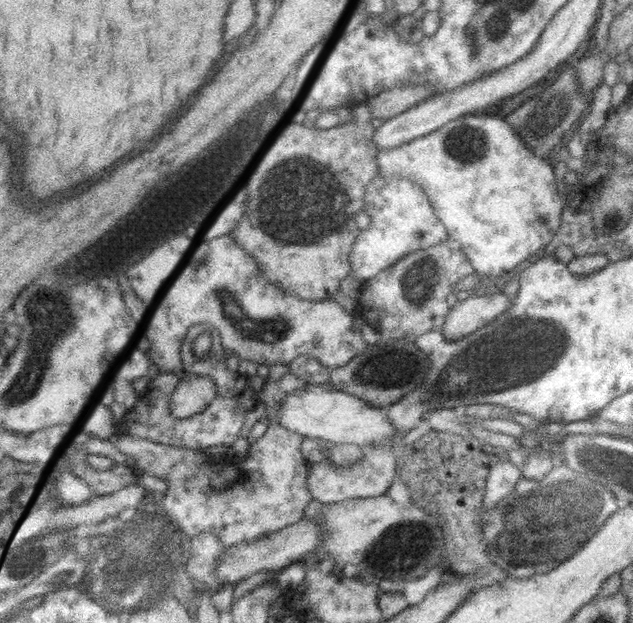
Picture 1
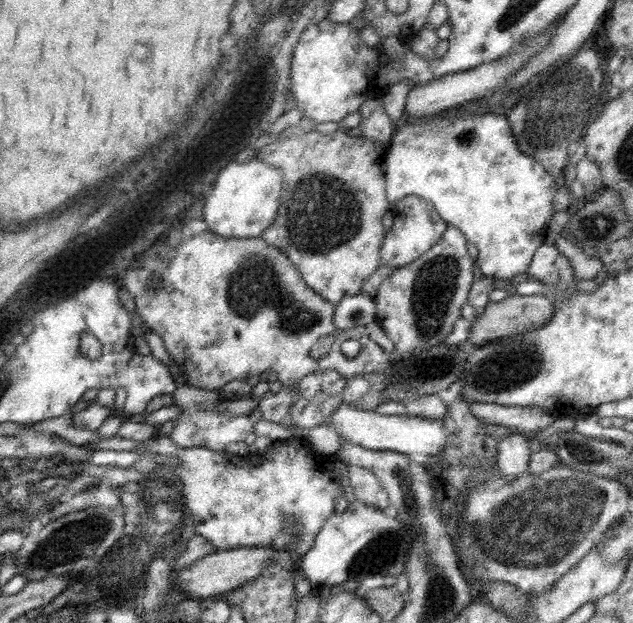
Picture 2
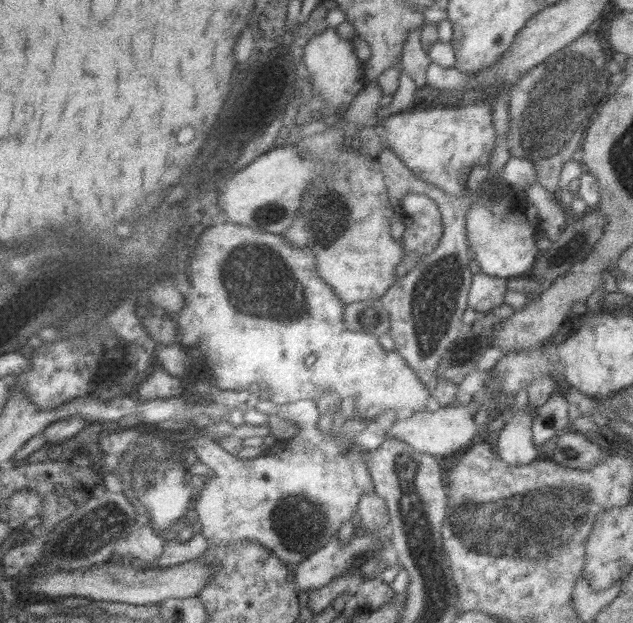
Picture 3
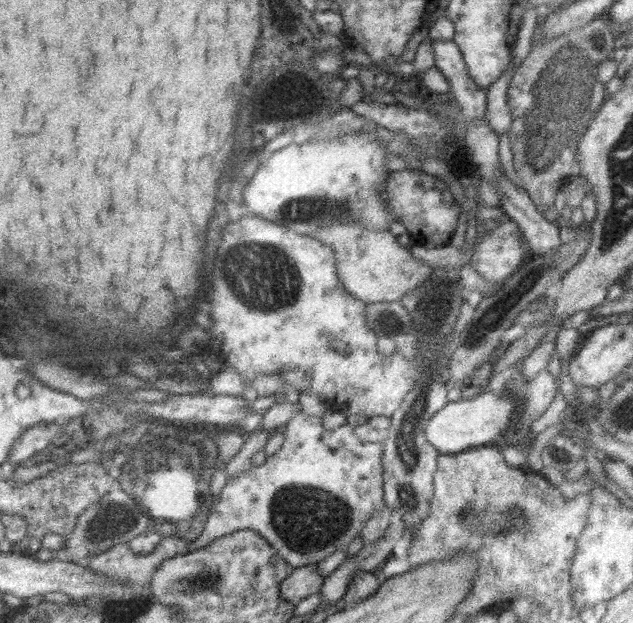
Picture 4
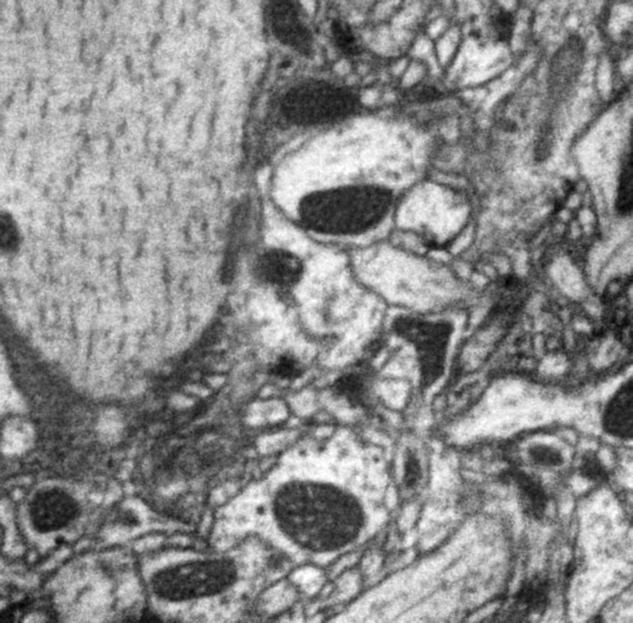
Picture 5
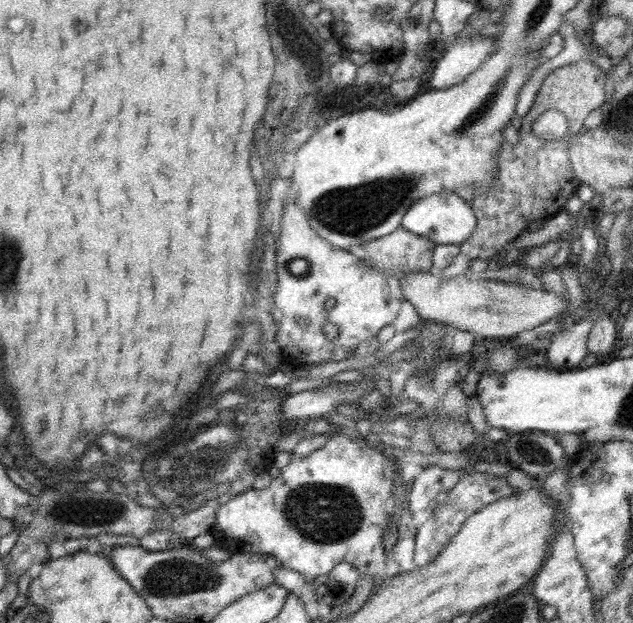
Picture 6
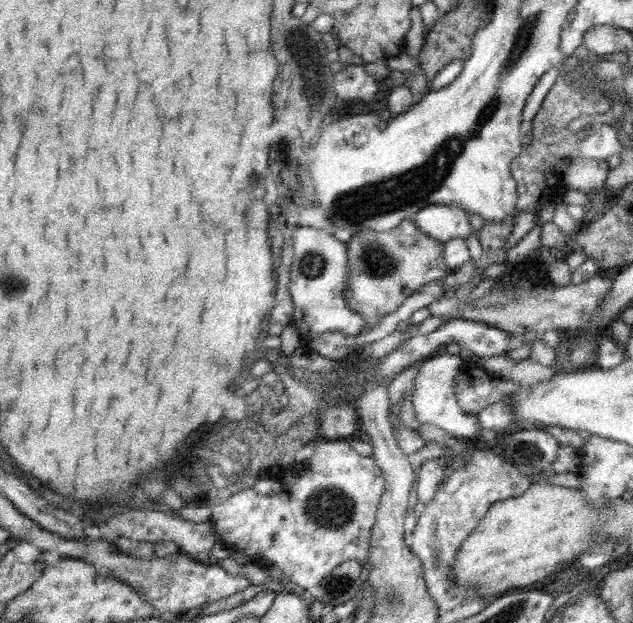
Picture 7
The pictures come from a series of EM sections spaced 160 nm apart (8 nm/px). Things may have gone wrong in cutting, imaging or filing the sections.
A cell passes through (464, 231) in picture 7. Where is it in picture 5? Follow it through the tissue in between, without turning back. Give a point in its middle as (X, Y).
(438, 213)

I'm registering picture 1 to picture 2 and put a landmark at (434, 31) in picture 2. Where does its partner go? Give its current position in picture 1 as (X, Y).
(422, 25)

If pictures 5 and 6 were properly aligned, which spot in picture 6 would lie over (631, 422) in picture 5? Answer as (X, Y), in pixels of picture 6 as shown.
(631, 422)

